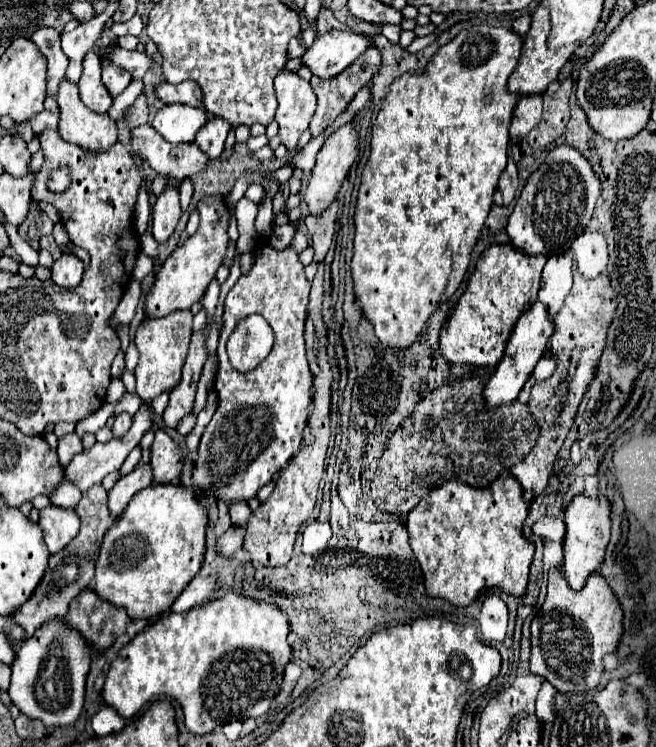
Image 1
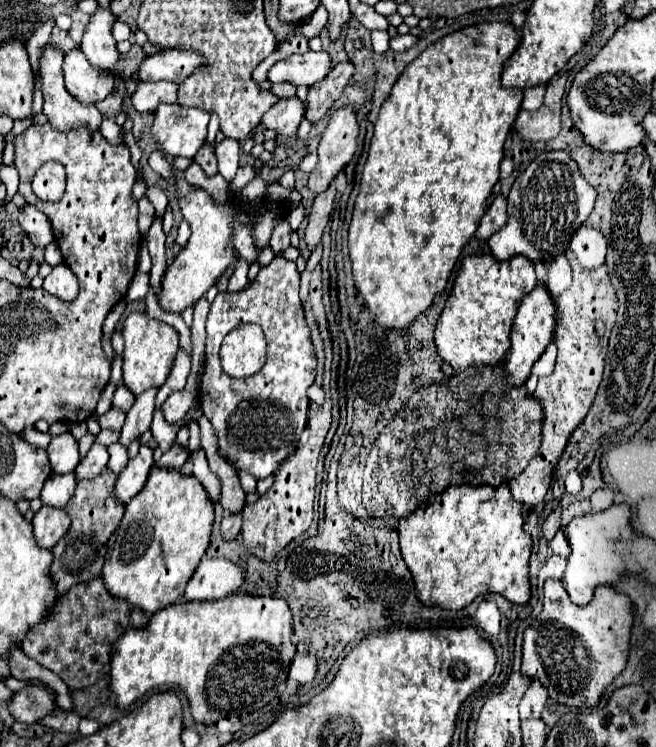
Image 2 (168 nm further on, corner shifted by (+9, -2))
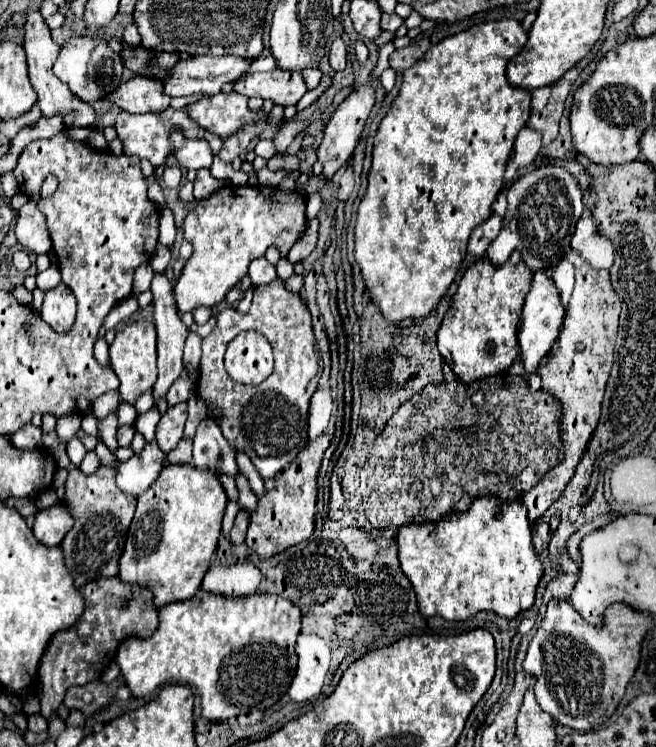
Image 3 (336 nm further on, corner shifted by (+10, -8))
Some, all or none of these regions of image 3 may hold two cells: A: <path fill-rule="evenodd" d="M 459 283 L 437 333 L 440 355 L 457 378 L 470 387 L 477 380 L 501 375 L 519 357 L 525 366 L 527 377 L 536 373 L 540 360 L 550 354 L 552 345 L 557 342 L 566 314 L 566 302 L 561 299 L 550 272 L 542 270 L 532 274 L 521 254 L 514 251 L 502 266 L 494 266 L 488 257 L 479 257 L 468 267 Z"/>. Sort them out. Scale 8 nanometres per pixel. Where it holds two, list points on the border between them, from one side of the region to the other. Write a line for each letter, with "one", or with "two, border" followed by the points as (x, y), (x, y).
A: two, border (532, 274), (530, 287), (525, 294), (522, 304), (517, 329), (519, 356)

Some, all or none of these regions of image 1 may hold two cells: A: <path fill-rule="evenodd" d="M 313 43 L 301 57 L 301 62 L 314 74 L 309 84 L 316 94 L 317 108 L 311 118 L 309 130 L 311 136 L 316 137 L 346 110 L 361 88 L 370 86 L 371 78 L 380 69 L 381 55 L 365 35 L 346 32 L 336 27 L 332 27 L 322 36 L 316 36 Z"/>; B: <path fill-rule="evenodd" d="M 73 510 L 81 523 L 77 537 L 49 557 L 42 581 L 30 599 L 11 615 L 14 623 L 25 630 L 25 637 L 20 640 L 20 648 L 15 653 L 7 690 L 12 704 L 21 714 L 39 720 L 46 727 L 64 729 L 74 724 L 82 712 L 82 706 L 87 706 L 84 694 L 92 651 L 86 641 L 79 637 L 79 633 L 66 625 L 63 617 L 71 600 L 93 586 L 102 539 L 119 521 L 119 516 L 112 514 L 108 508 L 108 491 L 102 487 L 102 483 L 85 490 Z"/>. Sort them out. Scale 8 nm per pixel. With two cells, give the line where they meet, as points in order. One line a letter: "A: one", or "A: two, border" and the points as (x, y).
A: two, border (370, 44), (335, 76), (329, 78), (313, 77)
B: two, border (62, 617), (44, 621), (29, 637), (23, 639)

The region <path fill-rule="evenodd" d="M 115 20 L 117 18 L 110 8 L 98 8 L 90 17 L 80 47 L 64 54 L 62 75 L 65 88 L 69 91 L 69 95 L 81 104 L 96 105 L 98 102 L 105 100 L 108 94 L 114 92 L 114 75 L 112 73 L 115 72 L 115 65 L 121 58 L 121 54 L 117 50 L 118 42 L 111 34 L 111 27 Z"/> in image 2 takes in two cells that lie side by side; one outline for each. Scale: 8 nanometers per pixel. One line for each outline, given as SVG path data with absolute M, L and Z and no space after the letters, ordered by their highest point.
M103 7L91 15L83 34L80 49L91 66L107 73L115 72L115 65L121 54L117 50L118 42L112 36L112 25L117 20L111 9Z
M80 47L64 54L62 75L69 95L85 105L96 105L114 92L114 75L95 68Z

